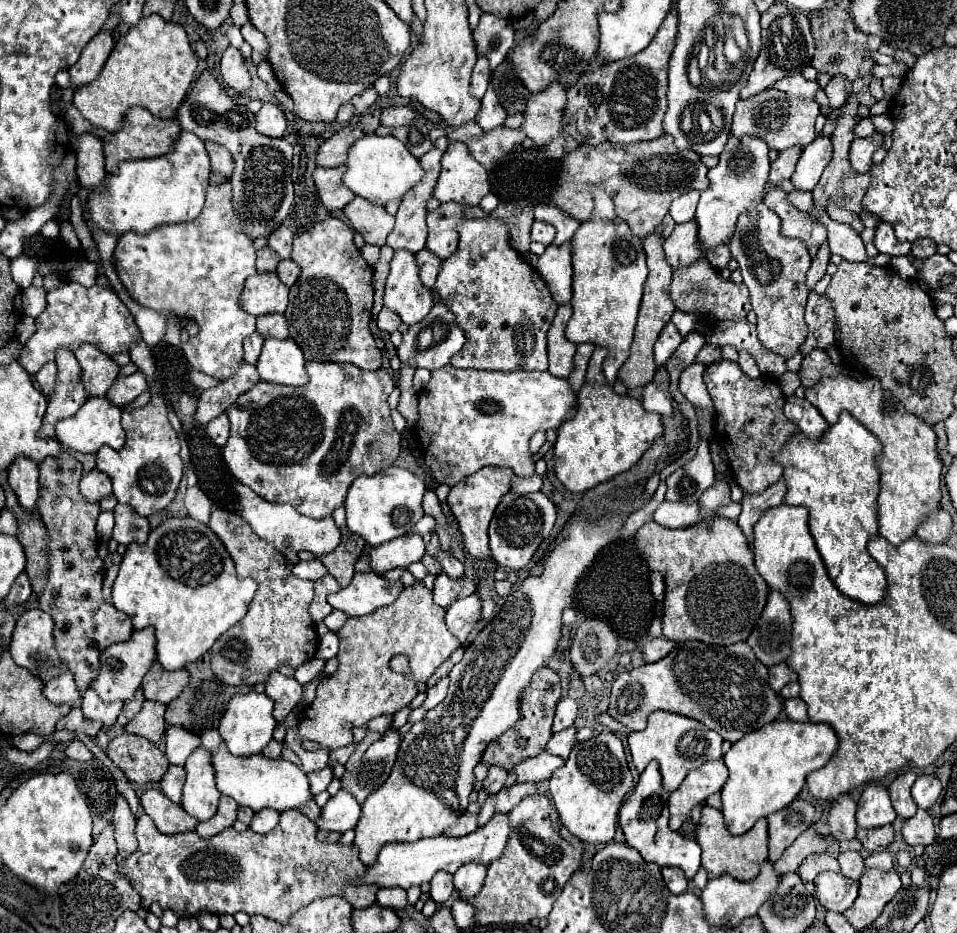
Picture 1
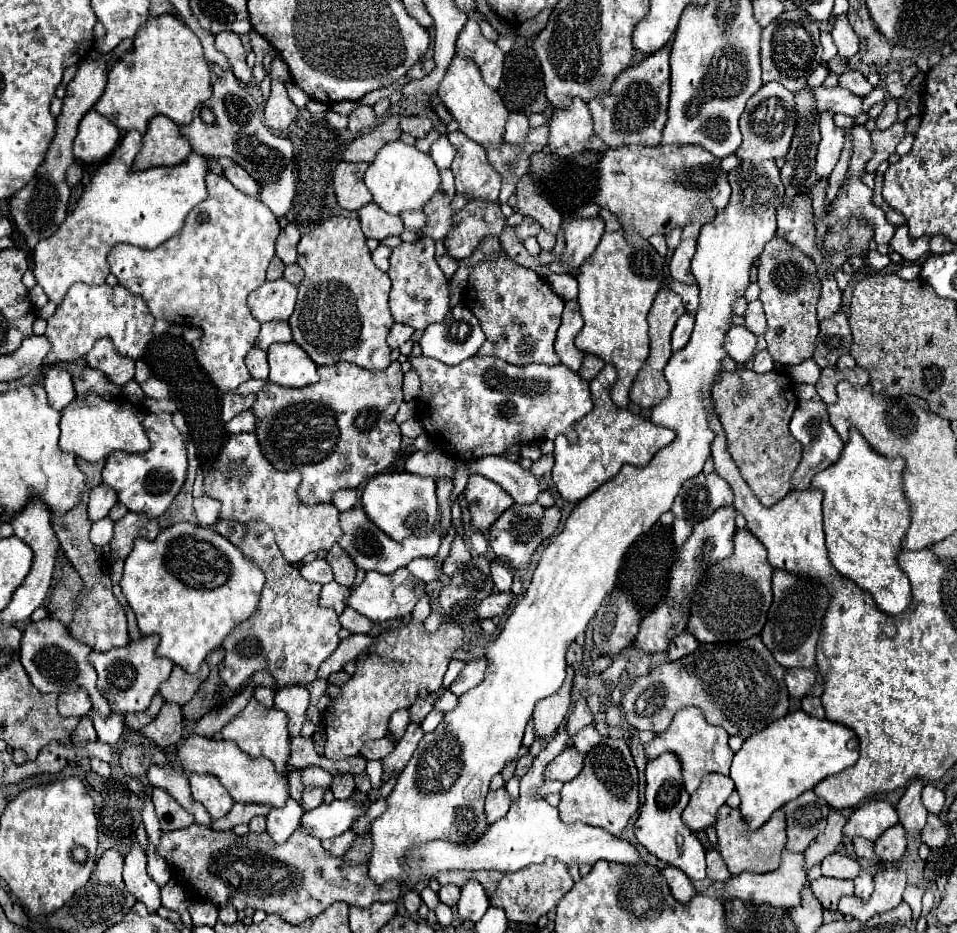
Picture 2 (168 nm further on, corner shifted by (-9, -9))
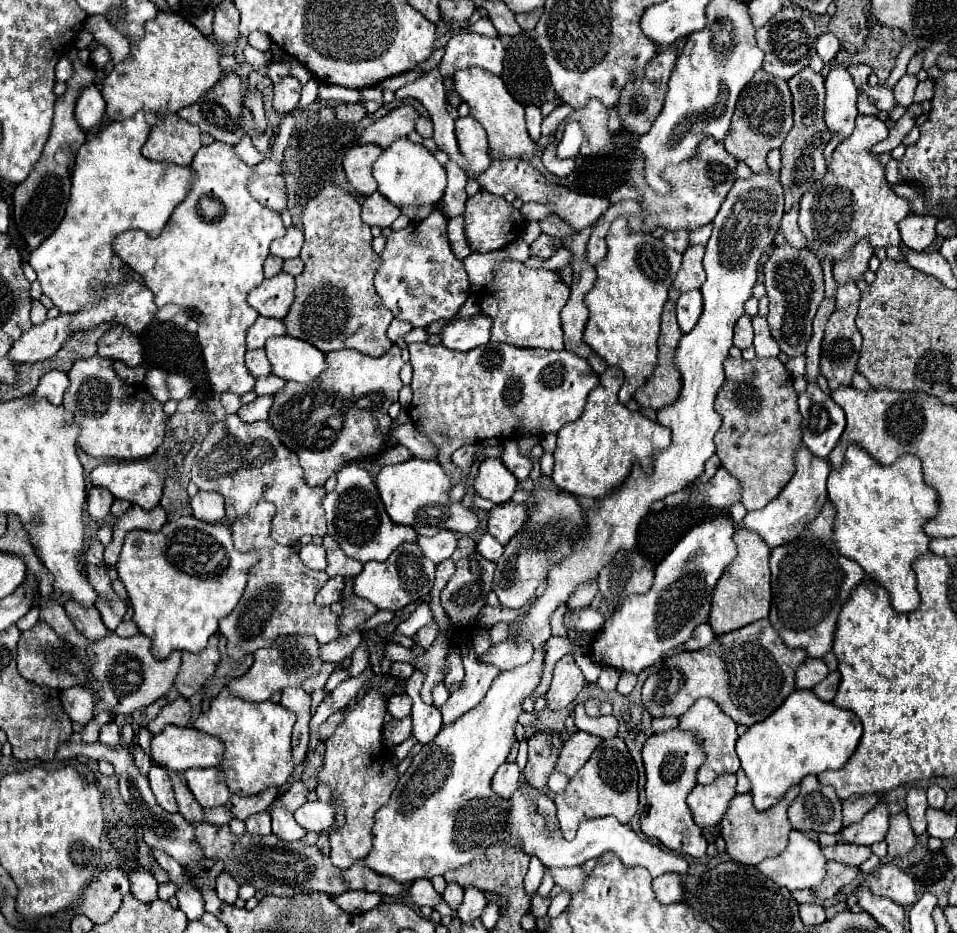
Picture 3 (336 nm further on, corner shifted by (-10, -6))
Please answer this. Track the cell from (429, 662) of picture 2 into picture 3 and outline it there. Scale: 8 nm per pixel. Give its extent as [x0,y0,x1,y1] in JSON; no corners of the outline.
[318,687,398,869]

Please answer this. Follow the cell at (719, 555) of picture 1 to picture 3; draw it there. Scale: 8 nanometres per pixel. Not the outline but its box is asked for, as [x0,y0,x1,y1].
[708,529,770,635]

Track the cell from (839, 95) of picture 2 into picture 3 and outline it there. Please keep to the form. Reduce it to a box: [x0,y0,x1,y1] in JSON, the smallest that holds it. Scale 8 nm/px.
[858,83,896,111]

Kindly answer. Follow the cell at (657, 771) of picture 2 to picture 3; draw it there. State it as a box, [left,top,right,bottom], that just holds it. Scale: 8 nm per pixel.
[640,731,706,859]

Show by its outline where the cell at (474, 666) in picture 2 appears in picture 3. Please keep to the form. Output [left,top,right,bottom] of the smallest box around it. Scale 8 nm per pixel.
[480,639,532,671]

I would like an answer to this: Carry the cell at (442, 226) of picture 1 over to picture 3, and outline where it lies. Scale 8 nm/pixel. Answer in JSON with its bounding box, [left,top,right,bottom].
[464,191,524,253]

